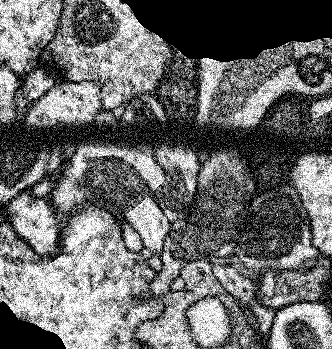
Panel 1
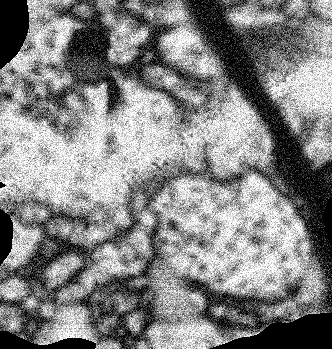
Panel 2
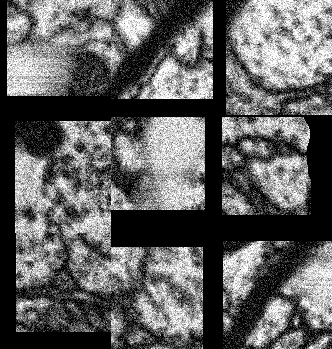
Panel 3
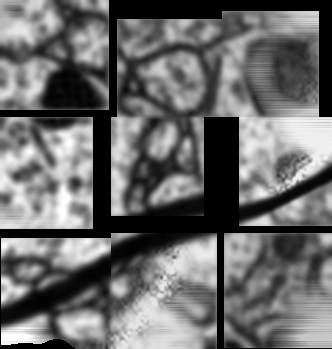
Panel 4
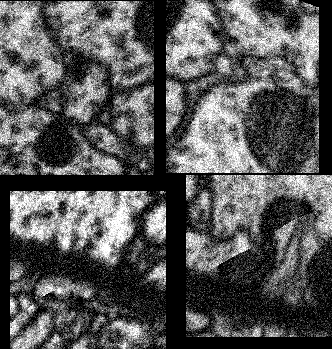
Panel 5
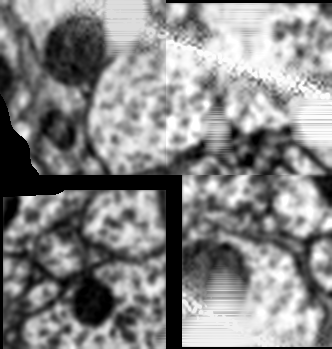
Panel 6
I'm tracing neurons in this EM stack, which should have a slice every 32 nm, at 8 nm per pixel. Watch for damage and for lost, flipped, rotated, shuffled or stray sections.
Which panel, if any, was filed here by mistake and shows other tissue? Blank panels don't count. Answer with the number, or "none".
1

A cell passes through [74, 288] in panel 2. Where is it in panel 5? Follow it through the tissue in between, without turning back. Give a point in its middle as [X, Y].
[41, 327]

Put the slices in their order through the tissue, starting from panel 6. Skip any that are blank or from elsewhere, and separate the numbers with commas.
6, 5, 4, 3, 2

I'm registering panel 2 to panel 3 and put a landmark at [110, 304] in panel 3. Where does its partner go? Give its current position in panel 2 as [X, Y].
[117, 285]

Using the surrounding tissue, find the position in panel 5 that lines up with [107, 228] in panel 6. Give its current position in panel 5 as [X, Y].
[37, 71]

